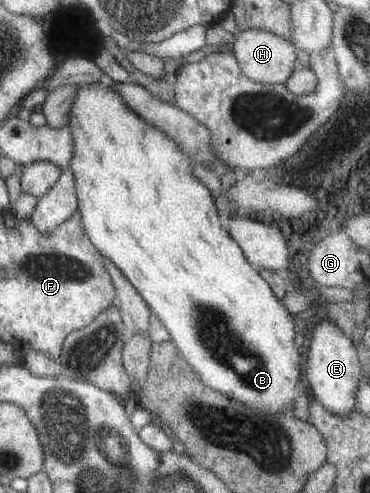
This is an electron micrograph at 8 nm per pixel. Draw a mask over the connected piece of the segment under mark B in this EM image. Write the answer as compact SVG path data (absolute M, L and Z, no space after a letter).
M89 83L79 86L69 113L69 128L73 139L72 161L68 165L72 170L75 181L75 196L77 197L77 210L80 211L82 227L89 240L96 249L107 257L124 274L126 279L136 288L142 299L149 305L162 325L169 331L170 341L174 343L177 353L194 371L197 378L208 388L224 393L238 403L244 403L255 410L265 414L281 414L284 410L293 409L292 404L299 396L298 382L302 373L302 357L299 348L294 344L296 330L294 318L278 299L268 282L260 277L257 268L248 263L242 248L230 237L229 231L222 228L220 215L216 208L215 198L210 190L193 174L190 161L180 152L177 144L168 134L151 126L142 119L122 99L120 93L103 83Z

